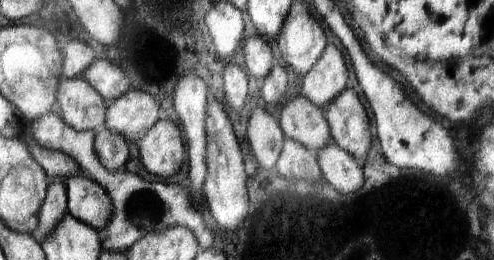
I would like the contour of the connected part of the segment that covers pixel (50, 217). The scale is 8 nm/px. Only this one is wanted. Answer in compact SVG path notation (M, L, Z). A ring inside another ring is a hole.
M62 177L50 178L49 192L38 214L38 227L31 234L40 244L65 214L67 205L65 180Z

